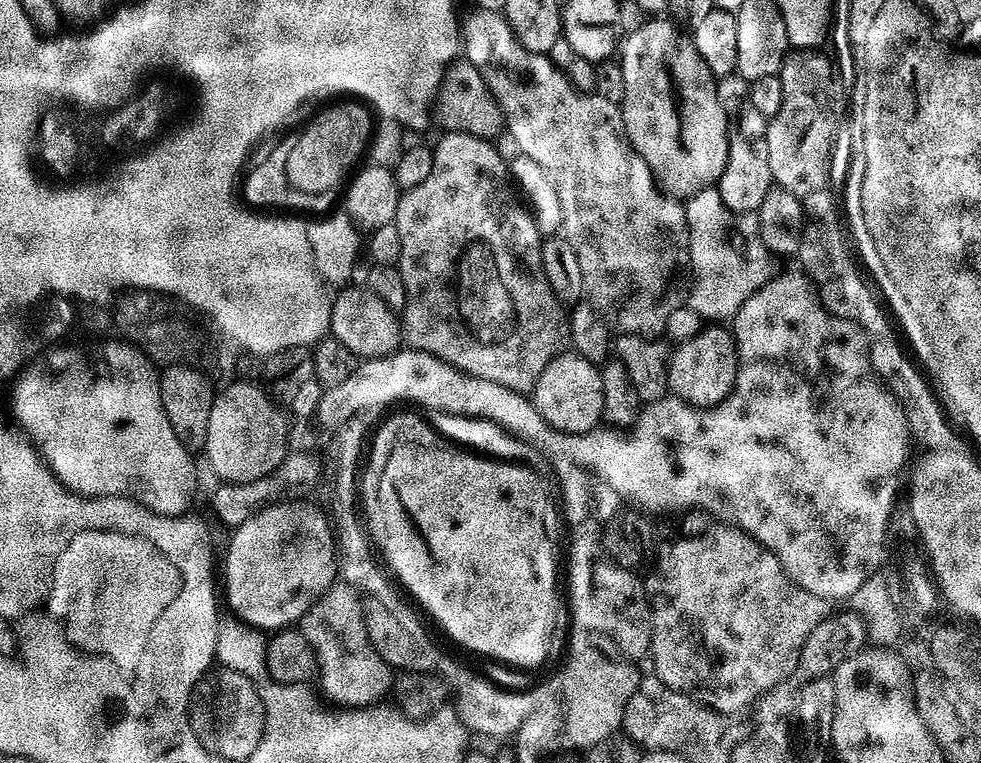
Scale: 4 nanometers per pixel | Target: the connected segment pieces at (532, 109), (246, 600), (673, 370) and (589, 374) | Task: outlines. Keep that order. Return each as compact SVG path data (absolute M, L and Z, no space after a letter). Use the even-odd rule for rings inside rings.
M472 10L468 17L463 17L460 26L462 37L462 56L469 64L473 64L481 78L486 82L490 94L496 100L496 105L500 107L500 112L504 116L503 127L508 128L514 143L520 147L519 155L525 160L532 160L540 168L542 174L546 176L553 187L554 194L557 195L557 202L562 212L562 222L560 232L568 239L568 244L572 247L570 251L571 259L576 260L578 270L581 271L582 282L584 283L584 293L587 303L596 309L601 320L608 325L613 333L625 332L628 338L652 338L655 332L659 333L664 324L670 318L670 314L675 308L681 307L686 296L686 233L688 230L688 220L684 216L685 205L674 198L669 198L656 187L652 172L646 165L640 163L634 155L627 139L622 135L621 129L616 128L604 116L599 116L585 97L573 88L571 82L566 79L555 67L547 55L533 54L526 51L516 40L512 32L512 27L508 25L507 19L493 18L479 10Z
M268 506L249 517L231 533L224 552L223 599L228 599L229 610L244 623L241 625L252 630L288 630L292 623L293 627L333 587L338 576L329 545L327 548L320 541L306 521L282 507Z
M716 326L713 332L701 331L699 336L686 344L679 345L671 353L668 362L669 393L673 392L684 404L692 408L707 410L721 404L732 392L736 381L736 341L733 340L731 331Z
M557 354L546 366L546 370L542 370L542 374L536 379L536 384L532 387L530 399L532 405L536 408L536 413L540 415L541 420L553 433L561 434L560 432L565 432L563 435L568 438L587 436L593 428L601 423L604 414L604 395L602 394L600 372L597 365L581 359L580 356L567 355Z

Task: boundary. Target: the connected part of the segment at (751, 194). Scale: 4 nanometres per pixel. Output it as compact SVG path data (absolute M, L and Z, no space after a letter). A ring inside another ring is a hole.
M724 92L720 98L720 105L726 118L728 131L728 157L726 166L722 170L718 181L720 200L724 207L733 214L739 212L759 213L762 198L774 187L770 174L768 152L764 148L764 134L766 131L766 118L756 110L747 99L735 96L732 92Z

